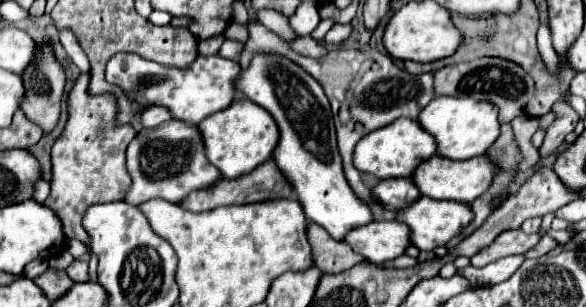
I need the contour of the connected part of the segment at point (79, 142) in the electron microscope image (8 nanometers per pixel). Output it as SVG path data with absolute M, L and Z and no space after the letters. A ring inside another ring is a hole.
M80 73L68 93L68 121L52 147L52 193L44 203L64 221L66 237L78 239L86 245L90 245L88 231L82 225L86 209L96 203L108 203L110 199L124 199L132 185L126 169L126 147L136 137L136 129L132 125L116 123L116 95L92 95L88 93L88 85L90 75Z

